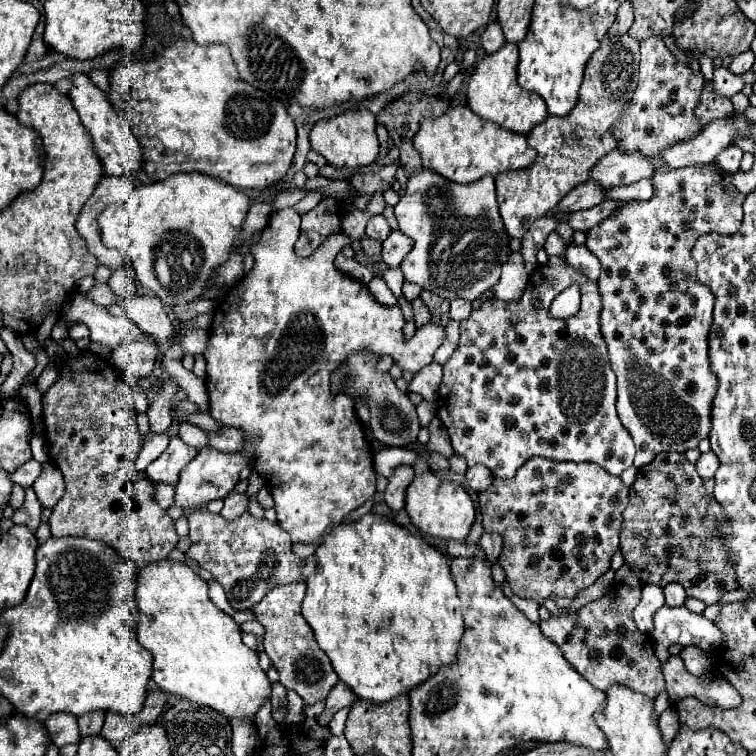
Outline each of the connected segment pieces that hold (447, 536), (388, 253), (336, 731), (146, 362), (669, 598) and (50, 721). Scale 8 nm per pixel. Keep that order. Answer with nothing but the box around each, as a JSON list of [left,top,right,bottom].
[[406,471,476,541],[380,231,412,267],[329,707,349,735],[112,341,158,379],[664,583,686,607],[44,713,80,747]]

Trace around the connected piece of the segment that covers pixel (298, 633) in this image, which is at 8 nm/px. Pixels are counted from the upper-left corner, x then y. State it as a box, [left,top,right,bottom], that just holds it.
[256,583,338,705]

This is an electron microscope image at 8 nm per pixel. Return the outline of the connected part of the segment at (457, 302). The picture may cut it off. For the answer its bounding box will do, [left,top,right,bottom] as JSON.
[450,299,472,321]

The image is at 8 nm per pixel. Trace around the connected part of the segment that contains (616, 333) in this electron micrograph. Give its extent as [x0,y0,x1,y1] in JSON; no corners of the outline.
[586,163,744,469]

